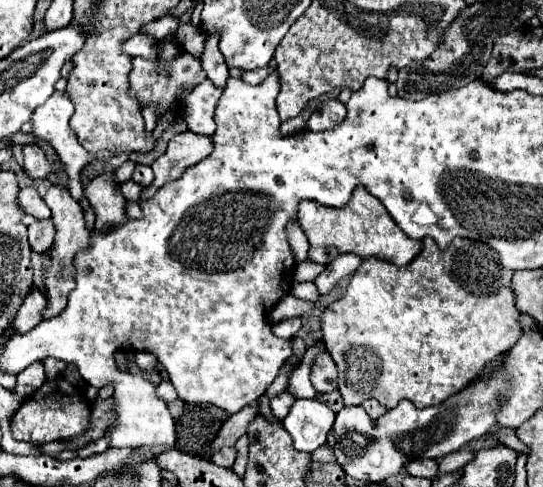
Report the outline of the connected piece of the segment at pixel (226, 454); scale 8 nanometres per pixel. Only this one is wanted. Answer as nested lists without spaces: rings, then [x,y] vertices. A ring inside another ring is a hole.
[[[222,447],[220,451],[216,451],[216,453],[212,453],[212,463],[216,463],[216,465],[220,465],[220,467],[232,467],[232,463],[234,463],[234,459],[236,459],[236,447]]]

